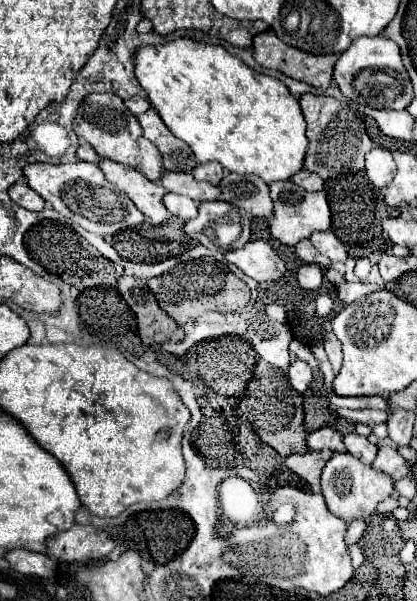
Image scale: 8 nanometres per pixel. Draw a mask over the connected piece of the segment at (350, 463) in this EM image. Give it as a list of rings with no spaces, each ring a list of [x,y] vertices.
[[[334,453],[322,471],[322,495],[328,503],[328,511],[344,519],[344,523],[352,523],[356,519],[368,521],[376,513],[376,505],[392,493],[392,485],[394,481],[388,475],[360,463],[350,453]]]

